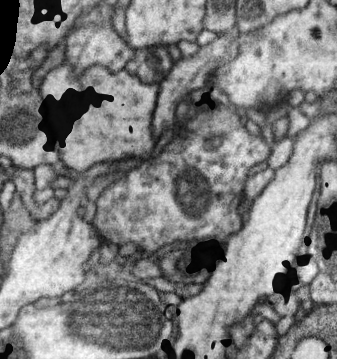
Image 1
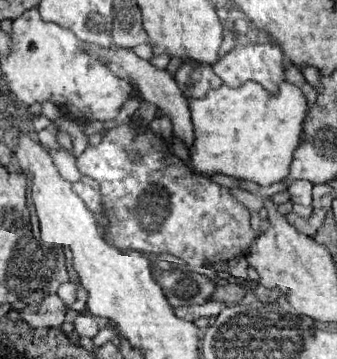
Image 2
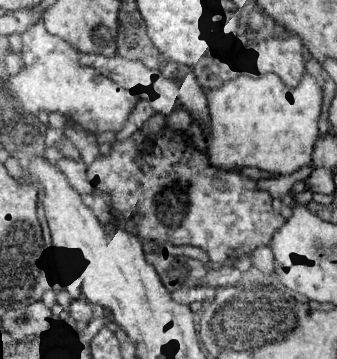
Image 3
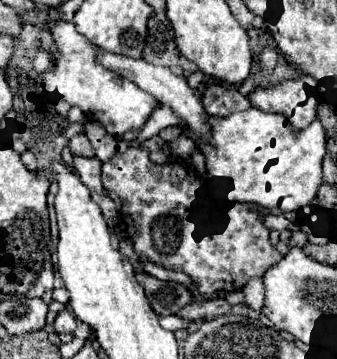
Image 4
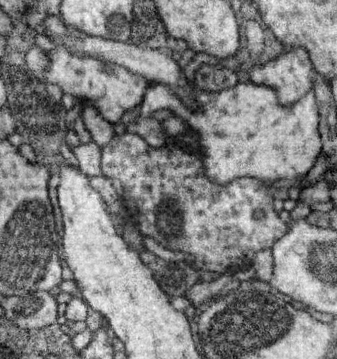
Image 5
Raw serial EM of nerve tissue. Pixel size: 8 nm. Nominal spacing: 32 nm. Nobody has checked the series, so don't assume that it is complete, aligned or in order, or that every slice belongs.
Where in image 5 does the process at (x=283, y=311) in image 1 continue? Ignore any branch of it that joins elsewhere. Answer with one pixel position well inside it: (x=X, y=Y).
(x=77, y=311)

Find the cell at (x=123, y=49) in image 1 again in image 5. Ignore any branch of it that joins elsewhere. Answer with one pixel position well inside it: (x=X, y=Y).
(x=292, y=74)

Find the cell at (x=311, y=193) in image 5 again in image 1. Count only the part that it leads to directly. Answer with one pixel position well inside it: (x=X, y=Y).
(x=42, y=174)

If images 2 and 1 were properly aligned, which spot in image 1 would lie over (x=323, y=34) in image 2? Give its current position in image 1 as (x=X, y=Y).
(x=24, y=19)

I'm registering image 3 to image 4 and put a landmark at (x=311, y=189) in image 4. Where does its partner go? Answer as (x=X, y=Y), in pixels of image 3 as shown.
(x=310, y=149)

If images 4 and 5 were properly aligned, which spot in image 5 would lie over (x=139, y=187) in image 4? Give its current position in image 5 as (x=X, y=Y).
(x=139, y=171)

